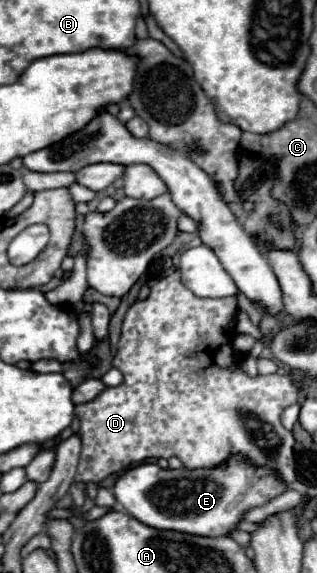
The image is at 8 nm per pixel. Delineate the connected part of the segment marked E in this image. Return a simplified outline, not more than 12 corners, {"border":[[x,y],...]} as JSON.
{"border":[[239,453],[205,469],[141,463],[115,499],[143,525],[229,537],[285,491]]}

